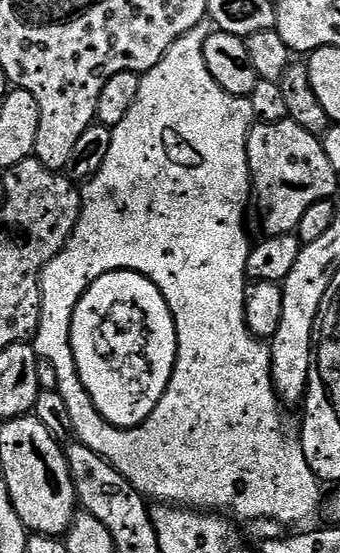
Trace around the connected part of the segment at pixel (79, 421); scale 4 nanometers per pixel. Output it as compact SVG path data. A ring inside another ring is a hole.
M207 23L193 27L193 31L181 35L173 43L173 47L169 47L169 51L165 51L165 55L161 59L161 63L157 63L157 67L153 67L148 73L140 76L137 103L133 103L133 107L129 107L129 115L125 115L125 119L121 119L121 123L111 129L109 155L105 155L105 163L101 163L101 171L93 174L82 186L79 218L67 245L43 269L41 282L43 306L41 307L39 329L35 333L33 344L35 352L39 354L40 358L53 363L53 368L57 371L58 391L61 399L65 399L65 407L69 411L69 416L73 418L73 431L78 444L97 451L97 455L101 455L117 472L125 475L125 479L129 479L131 486L144 497L148 499L156 497L154 500L159 503L170 503L200 511L231 509L230 516L232 518L240 517L243 521L259 521L264 517L267 521L275 520L280 521L283 525L295 525L298 521L309 520L318 509L321 509L321 502L324 500L324 486L309 467L303 454L302 444L296 438L294 441L287 434L287 425L283 422L285 409L280 402L279 394L275 392L271 378L271 346L266 340L251 334L245 323L245 295L249 284L247 260L253 244L252 238L247 238L247 204L250 206L253 201L251 172L247 162L247 139L251 135L251 126L256 120L256 116L251 106L250 97L229 95L229 91L225 91L215 82L213 75L209 75L209 67L205 67L203 44L205 39L209 39L212 31L212 26ZM122 269L130 273L140 273L142 277L147 277L159 288L173 315L177 331L175 370L171 373L167 389L161 395L157 407L153 407L151 414L140 425L135 425L131 429L118 429L116 425L109 424L97 411L97 407L93 407L93 399L89 399L89 391L85 391L79 378L71 346L71 324L77 303L85 295L87 288L97 279L101 279L101 275L109 275Z

